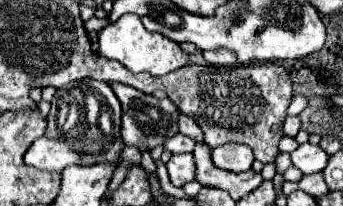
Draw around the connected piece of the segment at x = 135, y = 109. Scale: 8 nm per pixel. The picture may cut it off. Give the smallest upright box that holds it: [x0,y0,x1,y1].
[110,82,180,150]

